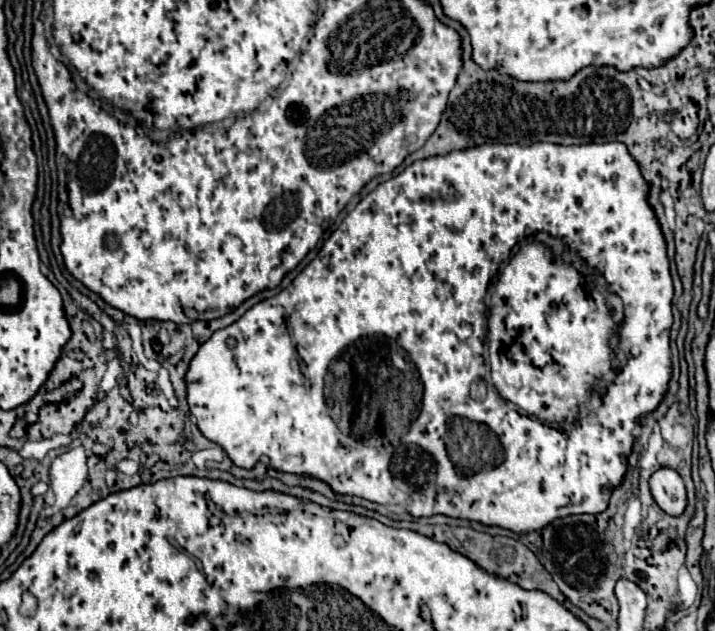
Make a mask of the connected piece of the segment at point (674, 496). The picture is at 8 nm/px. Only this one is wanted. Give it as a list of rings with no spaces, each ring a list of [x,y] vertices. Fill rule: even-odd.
[[[660,467],[650,477],[650,493],[658,507],[668,515],[680,515],[686,507],[686,489],[682,477],[670,469]]]

